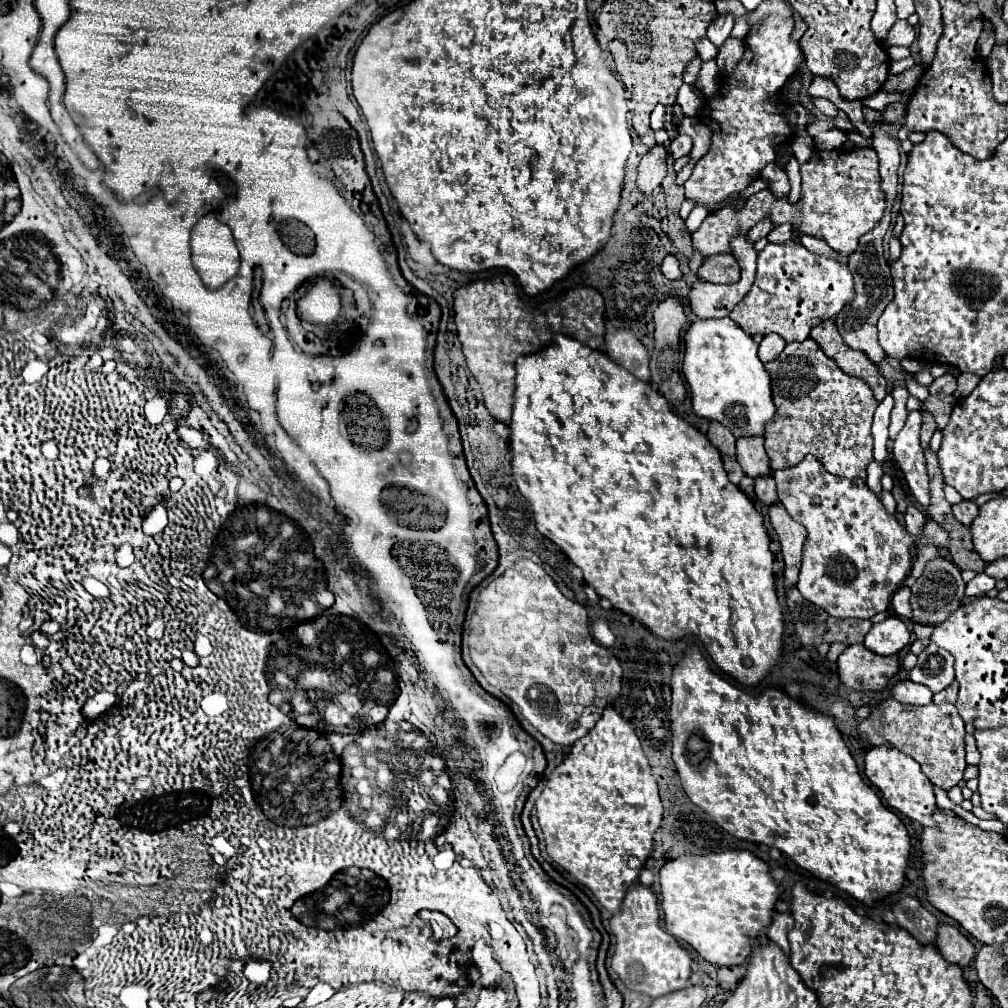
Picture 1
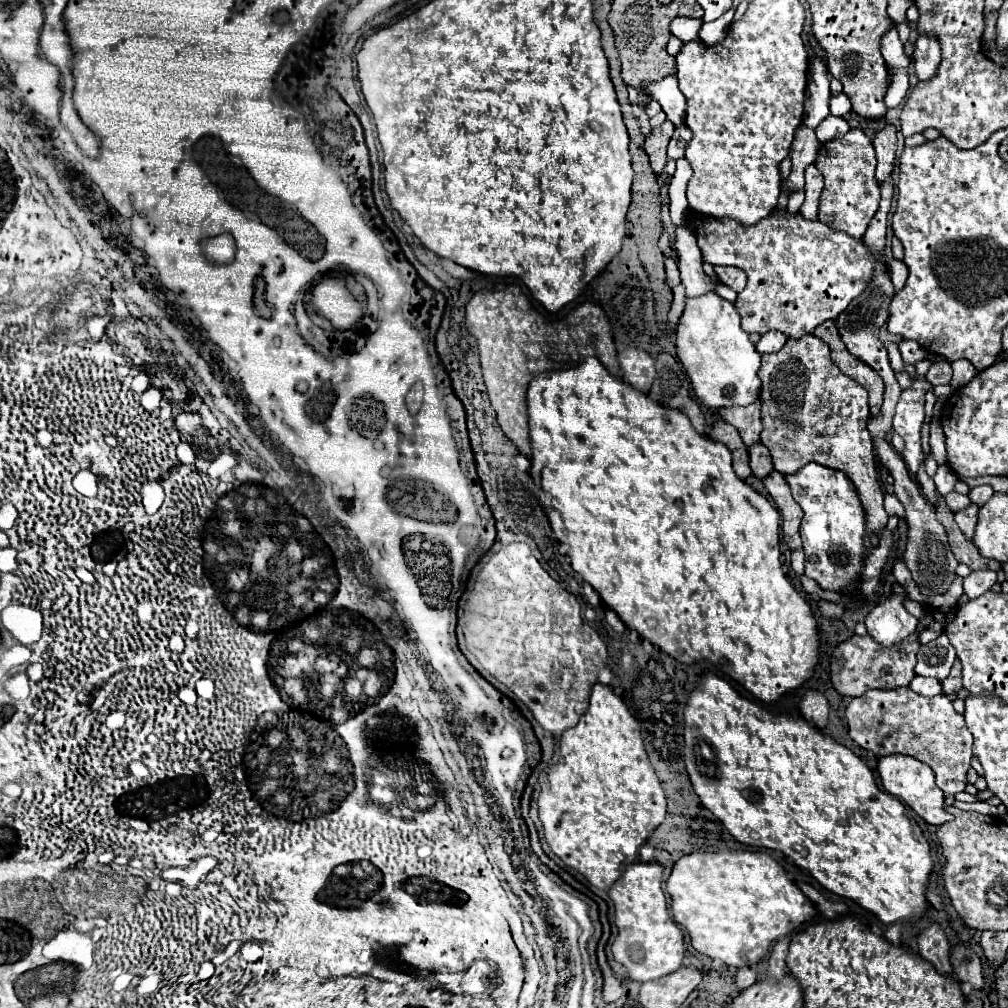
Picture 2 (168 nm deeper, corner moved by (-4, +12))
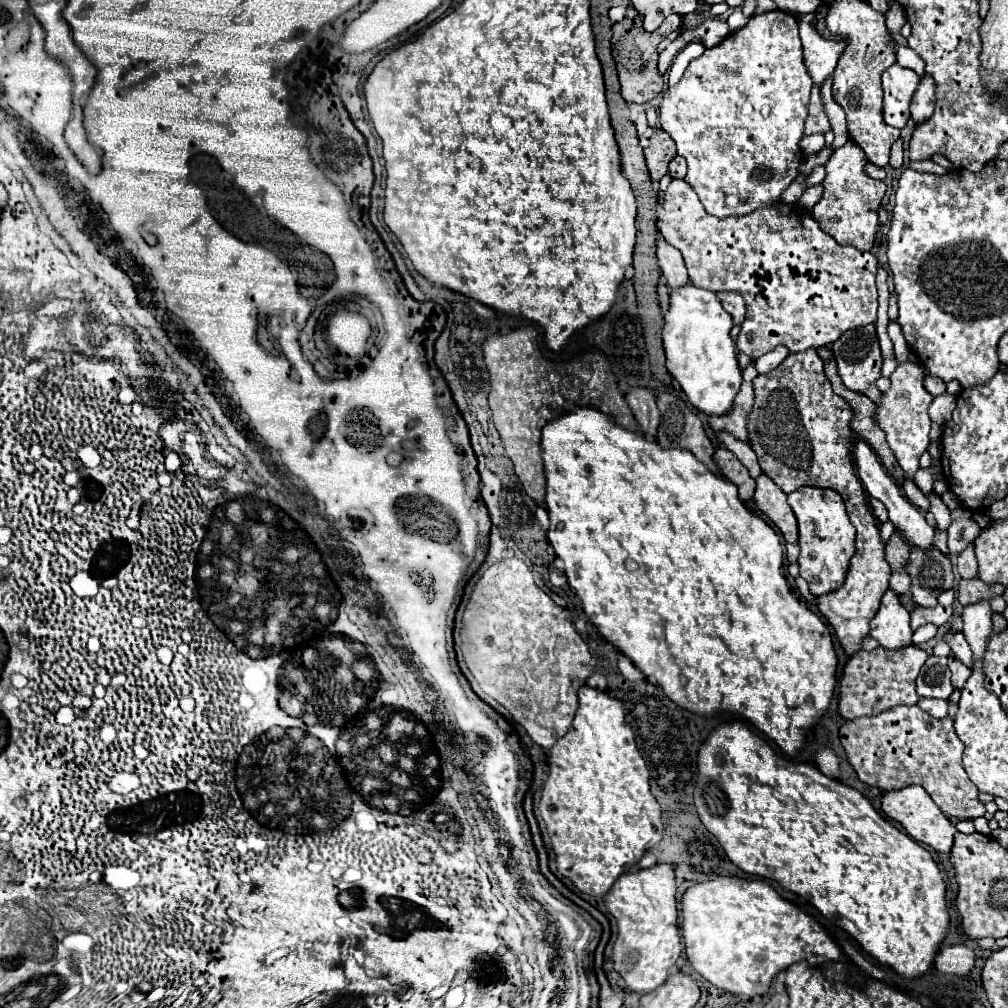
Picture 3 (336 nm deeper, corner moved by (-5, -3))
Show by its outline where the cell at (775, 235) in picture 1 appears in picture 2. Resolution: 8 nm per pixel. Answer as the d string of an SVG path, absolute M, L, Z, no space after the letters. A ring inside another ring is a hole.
M800 190L798 192L794 192L790 194L789 200L788 200L787 211L791 215L795 215L799 213L800 207L804 203L804 200L805 200L804 190Z

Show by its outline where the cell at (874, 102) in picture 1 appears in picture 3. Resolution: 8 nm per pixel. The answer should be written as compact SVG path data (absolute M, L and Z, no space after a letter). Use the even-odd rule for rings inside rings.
M893 65L883 73L883 119L887 125L903 129L909 121L909 105L917 91L919 77L905 67Z

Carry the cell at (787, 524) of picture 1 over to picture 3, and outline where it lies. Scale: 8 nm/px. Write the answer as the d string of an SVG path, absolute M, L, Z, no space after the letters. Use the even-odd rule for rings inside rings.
M759 475L753 501L757 509L767 515L767 519L781 531L785 541L797 543L797 519L787 503L787 495L773 479L769 479L767 475Z

